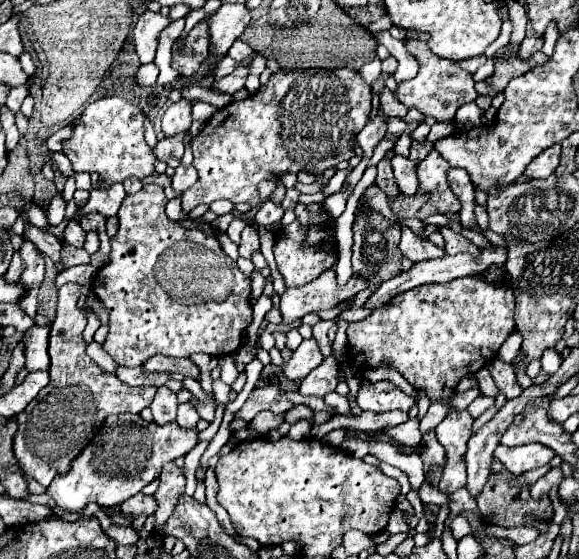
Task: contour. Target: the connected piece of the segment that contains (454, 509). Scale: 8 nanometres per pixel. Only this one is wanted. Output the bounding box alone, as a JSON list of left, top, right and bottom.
[445,489,477,527]

